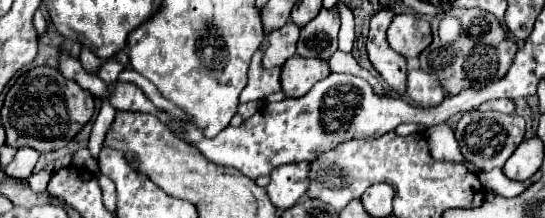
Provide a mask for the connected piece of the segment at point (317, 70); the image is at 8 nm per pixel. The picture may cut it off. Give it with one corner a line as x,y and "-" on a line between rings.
294,55
290,57
290,61
286,61
286,65
282,65
280,71
282,93
292,99
302,97
314,87
314,83
324,79
328,73
330,67
326,61
314,61
314,59

